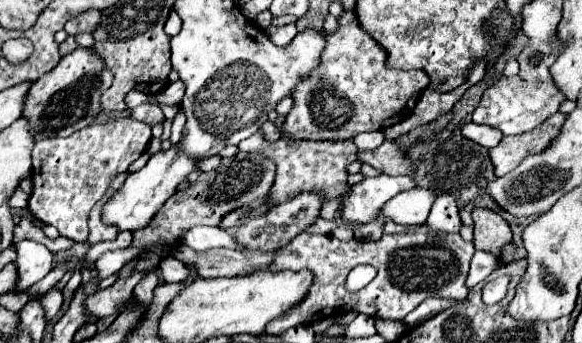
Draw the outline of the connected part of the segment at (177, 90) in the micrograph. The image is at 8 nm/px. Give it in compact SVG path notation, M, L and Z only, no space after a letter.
M182 80L170 82L170 84L166 86L166 90L162 90L162 92L156 96L156 100L158 100L160 104L176 106L176 104L182 100L182 96L184 96L184 90L186 90L186 86L184 86L184 82L182 82Z

